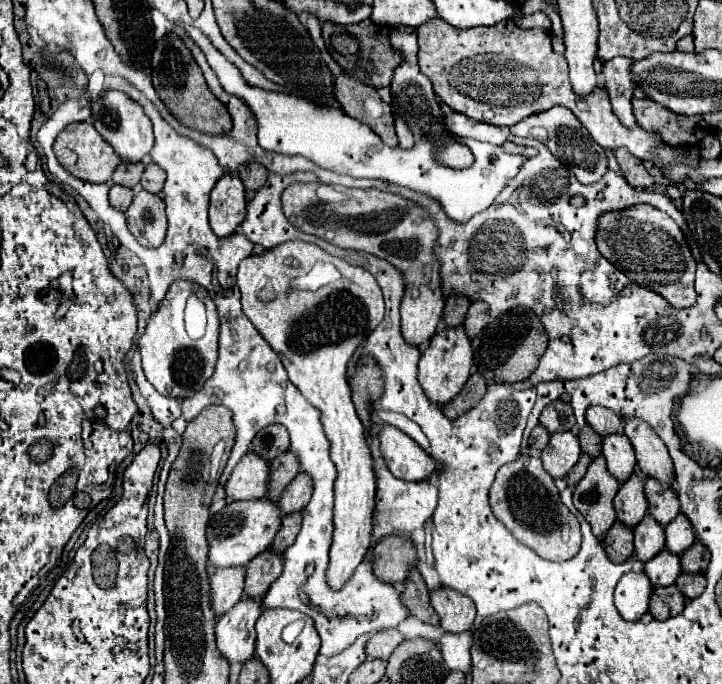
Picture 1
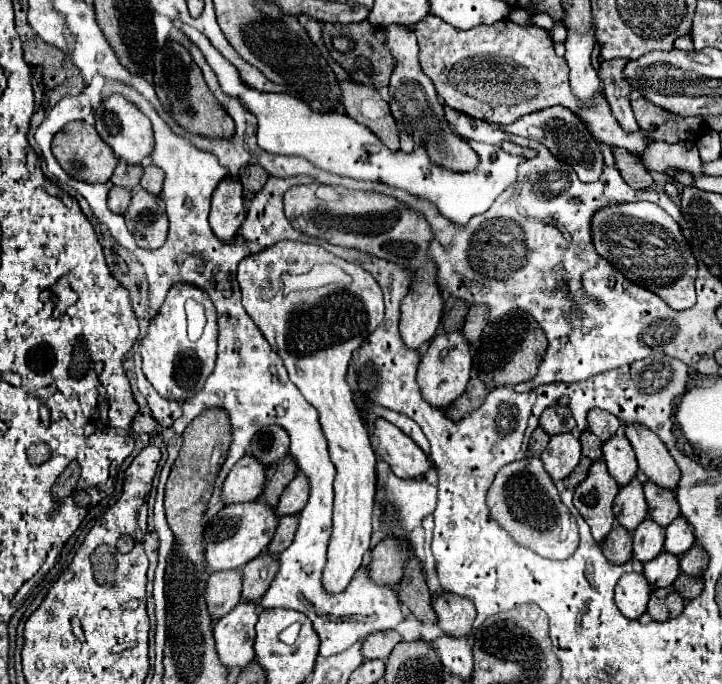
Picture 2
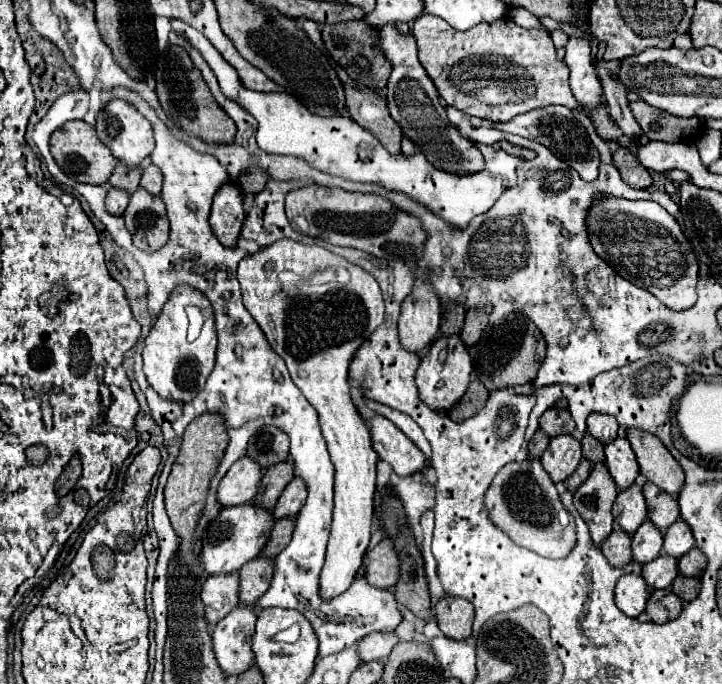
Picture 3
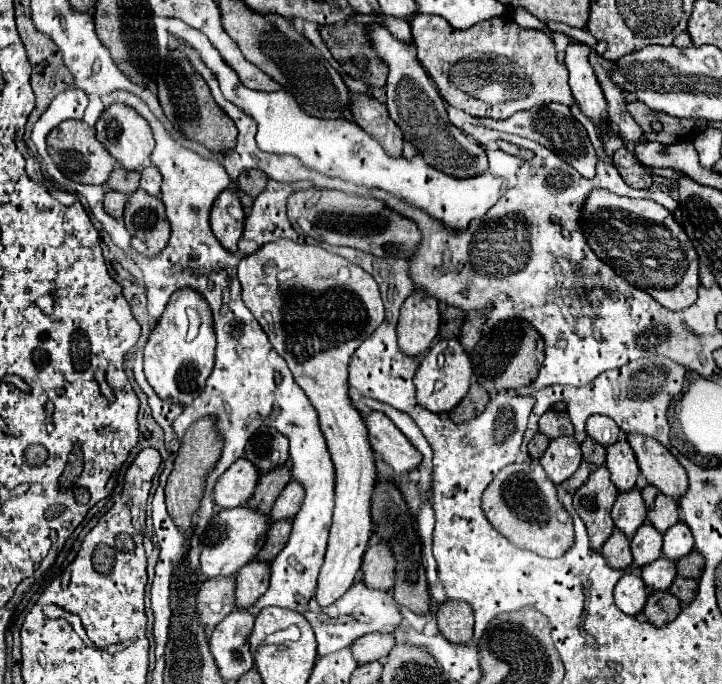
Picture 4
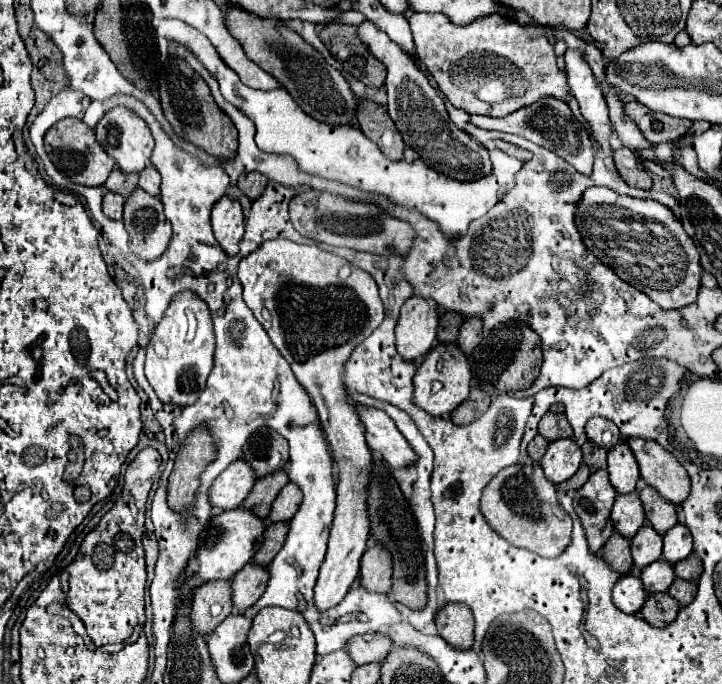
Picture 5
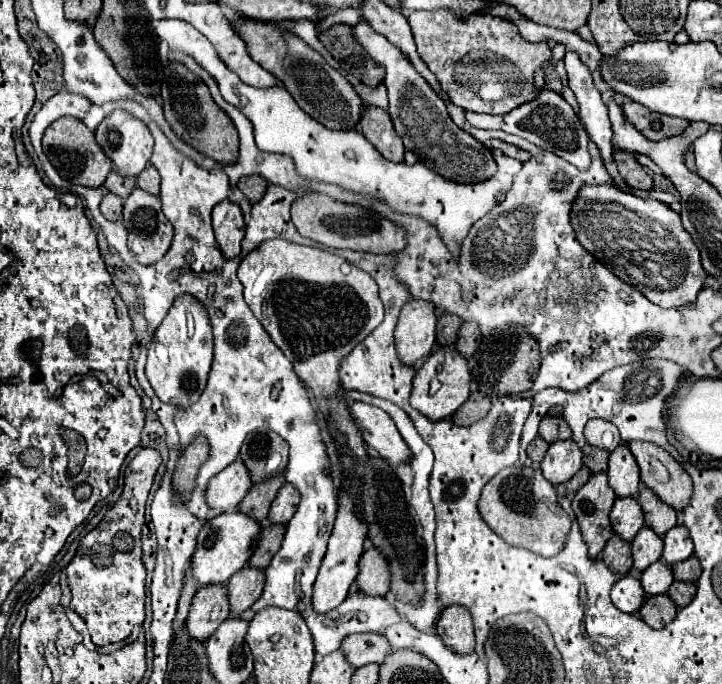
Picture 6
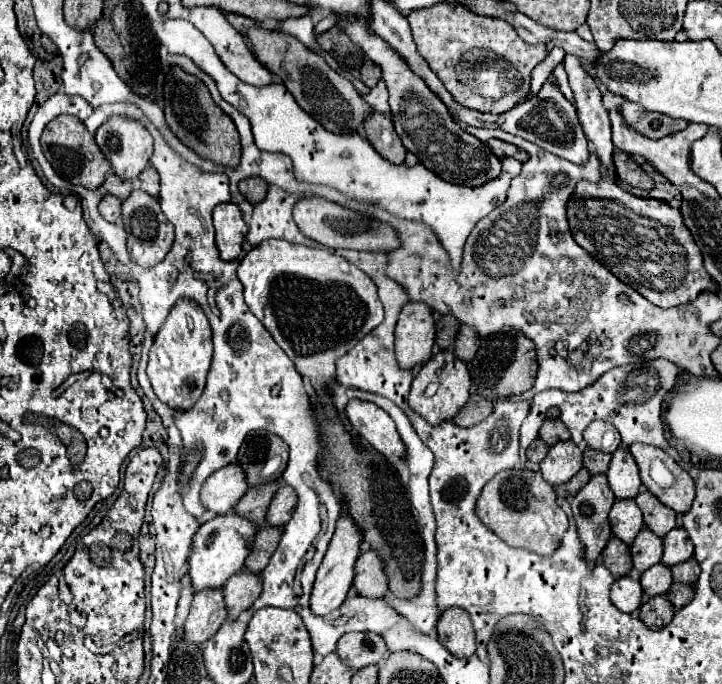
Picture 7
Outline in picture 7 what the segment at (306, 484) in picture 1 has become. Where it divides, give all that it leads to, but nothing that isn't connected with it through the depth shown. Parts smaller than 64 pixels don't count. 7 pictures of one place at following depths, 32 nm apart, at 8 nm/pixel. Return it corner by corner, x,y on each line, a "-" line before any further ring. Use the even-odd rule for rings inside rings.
282,484
282,488
276,492
276,496
268,508
268,516
266,516
268,524
284,526
290,520
294,508
296,508
296,492
294,492
294,488
288,488
286,484

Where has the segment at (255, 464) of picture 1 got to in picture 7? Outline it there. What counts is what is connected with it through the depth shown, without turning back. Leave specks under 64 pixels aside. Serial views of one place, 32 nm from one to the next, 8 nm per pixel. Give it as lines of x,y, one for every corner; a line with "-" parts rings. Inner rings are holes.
228,464
214,472
202,486
202,504
216,514
234,512
236,502
246,494
248,482
244,480
244,470
240,464

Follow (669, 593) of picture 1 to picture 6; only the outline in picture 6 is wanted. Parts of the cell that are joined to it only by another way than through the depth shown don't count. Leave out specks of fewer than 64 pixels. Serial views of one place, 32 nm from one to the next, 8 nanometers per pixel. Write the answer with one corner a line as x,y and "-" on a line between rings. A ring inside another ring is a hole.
656,594
650,596
642,608
640,608
640,616
642,620
652,626
652,628
664,628
666,624
670,624
676,616
676,604
672,604
672,600
666,594

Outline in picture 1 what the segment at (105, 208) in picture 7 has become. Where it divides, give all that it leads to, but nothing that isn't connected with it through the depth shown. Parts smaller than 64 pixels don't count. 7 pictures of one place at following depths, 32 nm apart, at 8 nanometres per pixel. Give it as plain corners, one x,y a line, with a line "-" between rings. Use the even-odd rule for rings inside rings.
114,184
110,188
110,204
120,210
120,212
126,212
128,206
132,204
132,198
134,198
134,190
132,188
126,188
126,186
118,186

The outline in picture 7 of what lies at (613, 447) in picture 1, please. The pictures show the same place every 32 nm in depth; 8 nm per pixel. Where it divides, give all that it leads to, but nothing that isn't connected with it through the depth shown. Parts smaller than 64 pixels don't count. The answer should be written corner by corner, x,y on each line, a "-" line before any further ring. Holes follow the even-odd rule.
620,446
612,454
610,468
608,468
606,476
608,476
608,484
610,484
610,488
618,500
638,496
638,488
640,488
638,466
636,466
634,456
628,452
626,446

